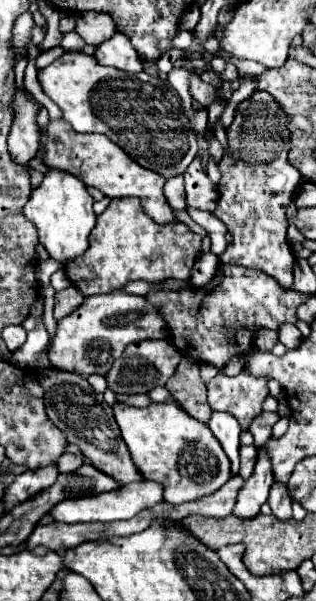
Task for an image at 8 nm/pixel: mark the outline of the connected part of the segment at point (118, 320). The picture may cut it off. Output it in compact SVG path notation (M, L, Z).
M114 291L106 295L86 297L84 303L58 323L56 337L50 349L50 361L60 371L76 371L84 377L98 373L106 375L114 359L118 359L128 343L144 339L164 339L166 321L162 315L140 295Z

